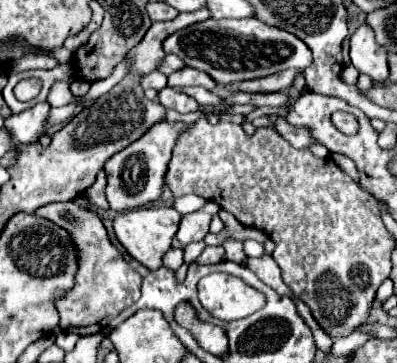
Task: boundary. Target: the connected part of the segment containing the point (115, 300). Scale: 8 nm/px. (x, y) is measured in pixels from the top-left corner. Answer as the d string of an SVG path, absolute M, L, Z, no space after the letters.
M66 201L48 203L44 207L38 207L34 213L70 231L80 251L80 269L76 273L76 285L70 293L56 301L60 313L60 327L64 331L80 331L80 335L94 335L106 327L108 319L116 317L122 309L138 301L142 277L124 261L122 253L110 243L108 233L96 211L86 211L72 201Z

